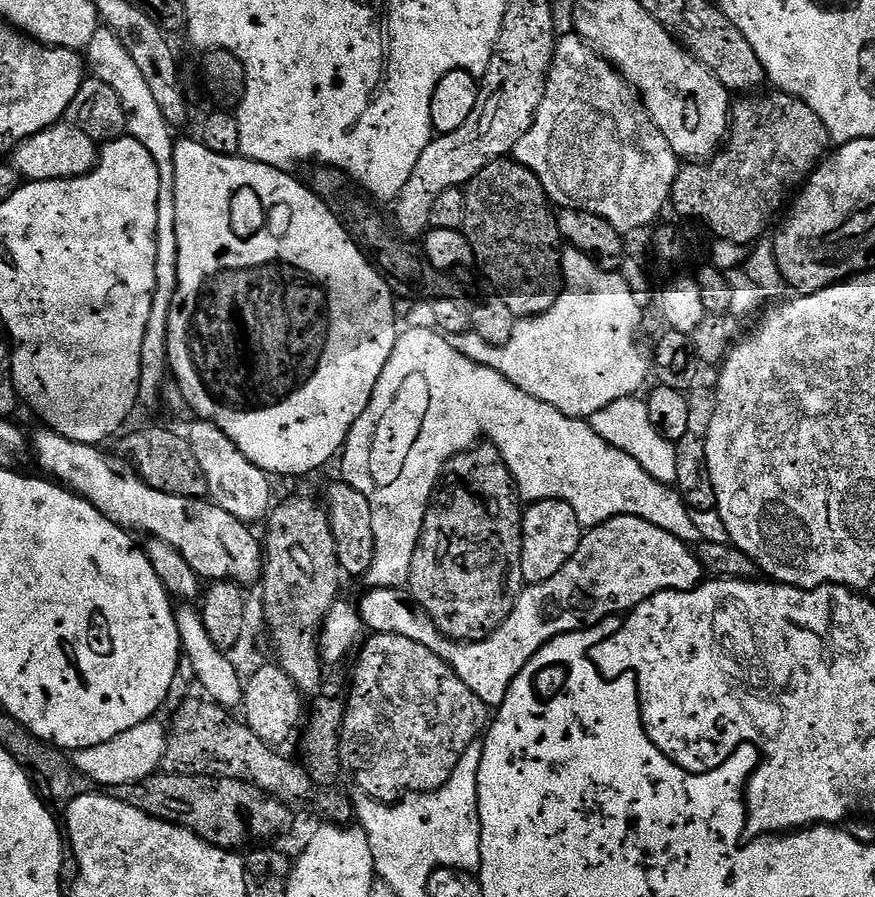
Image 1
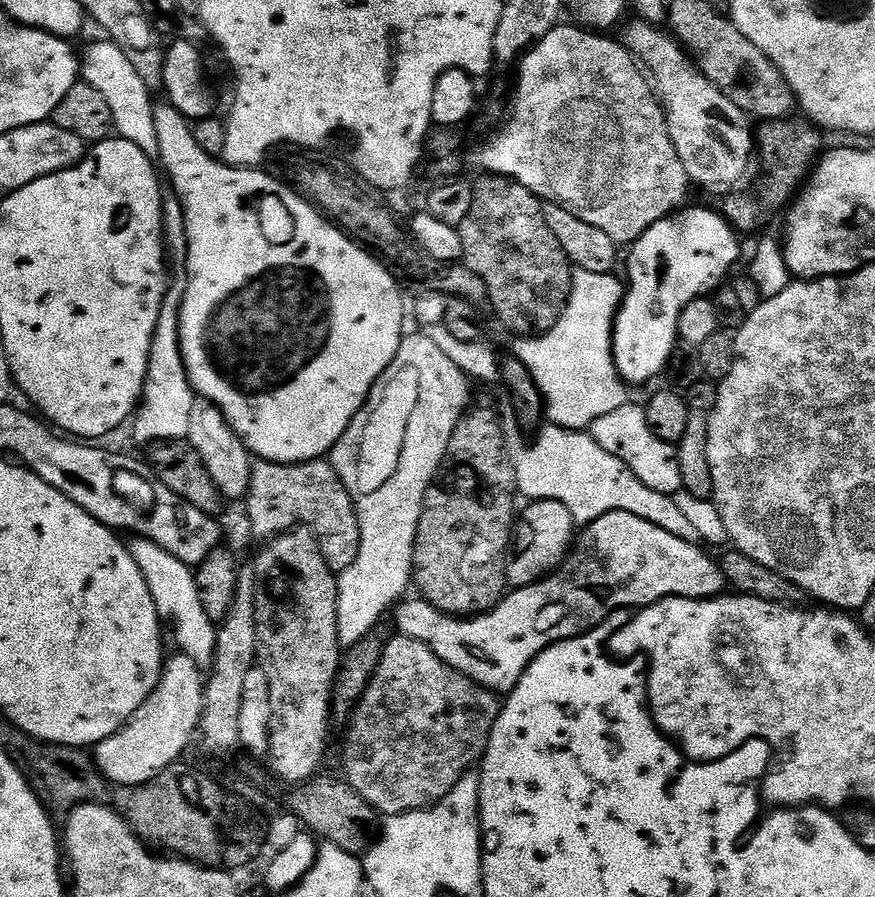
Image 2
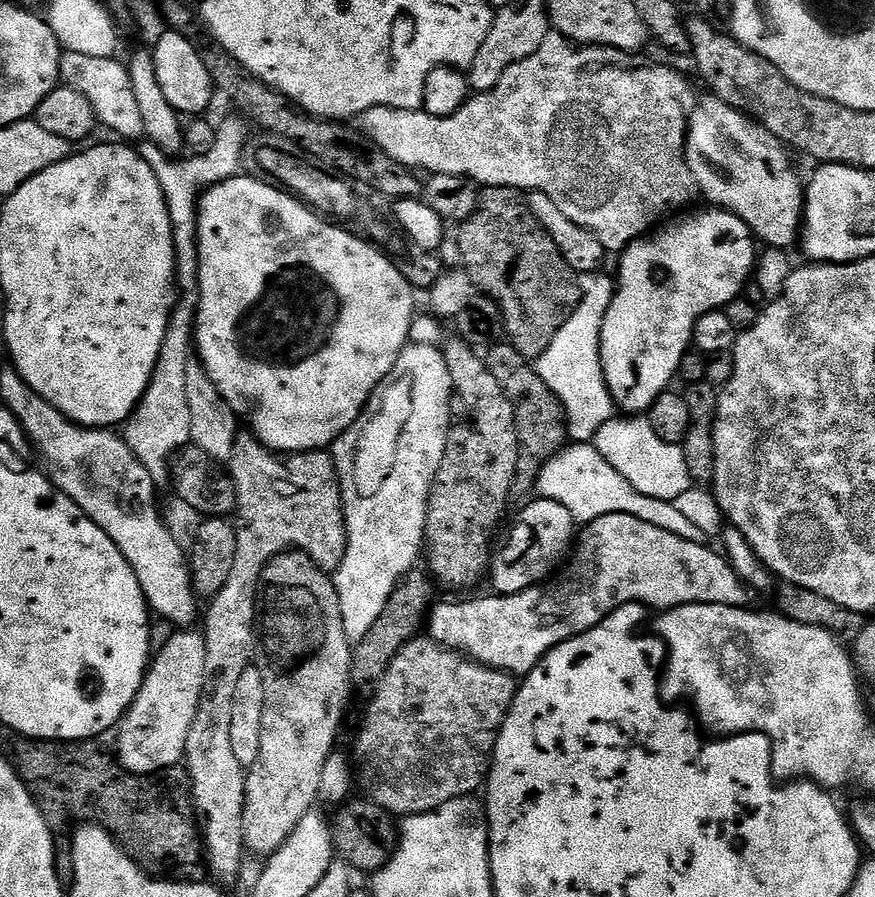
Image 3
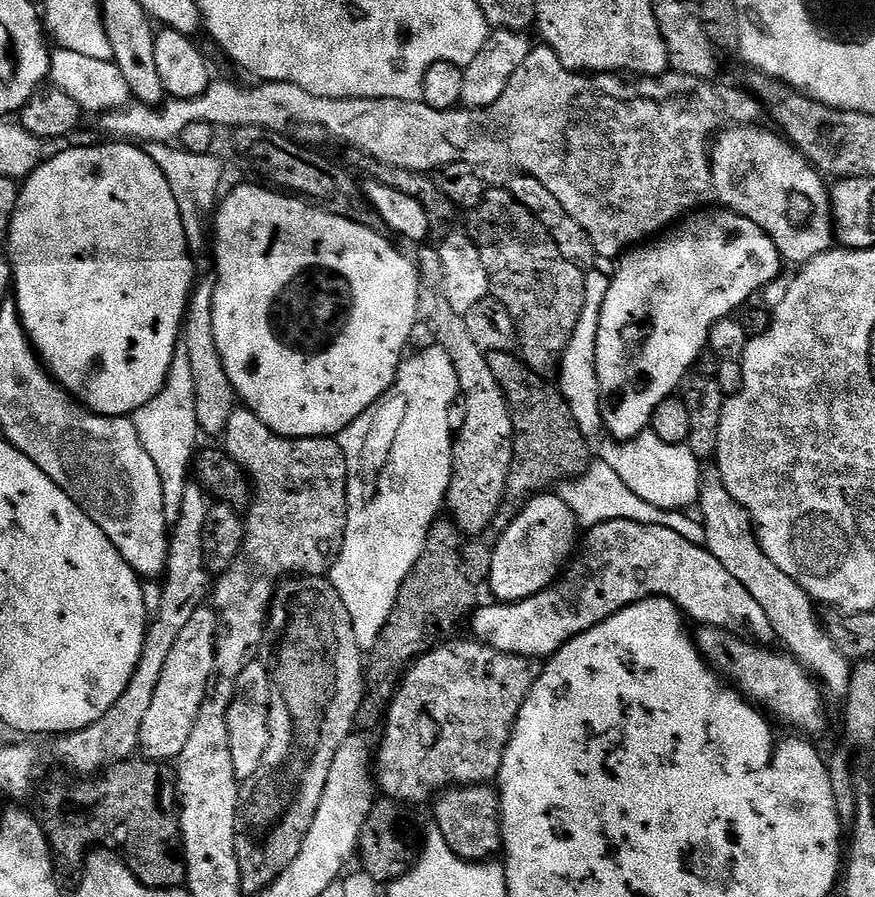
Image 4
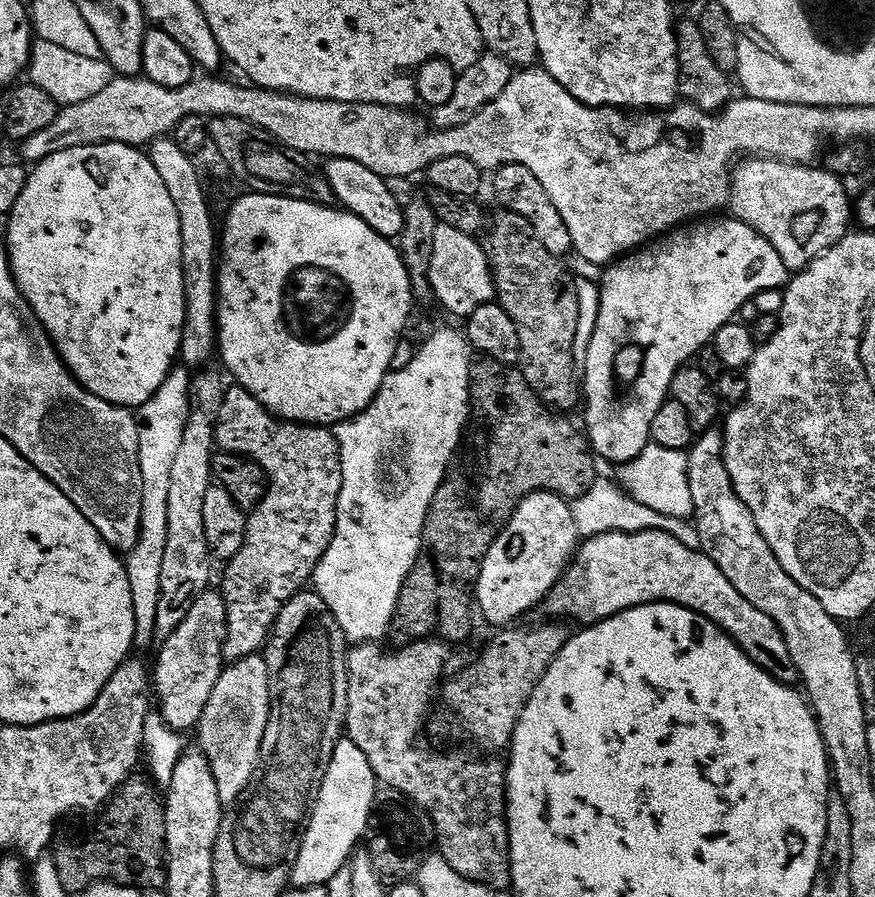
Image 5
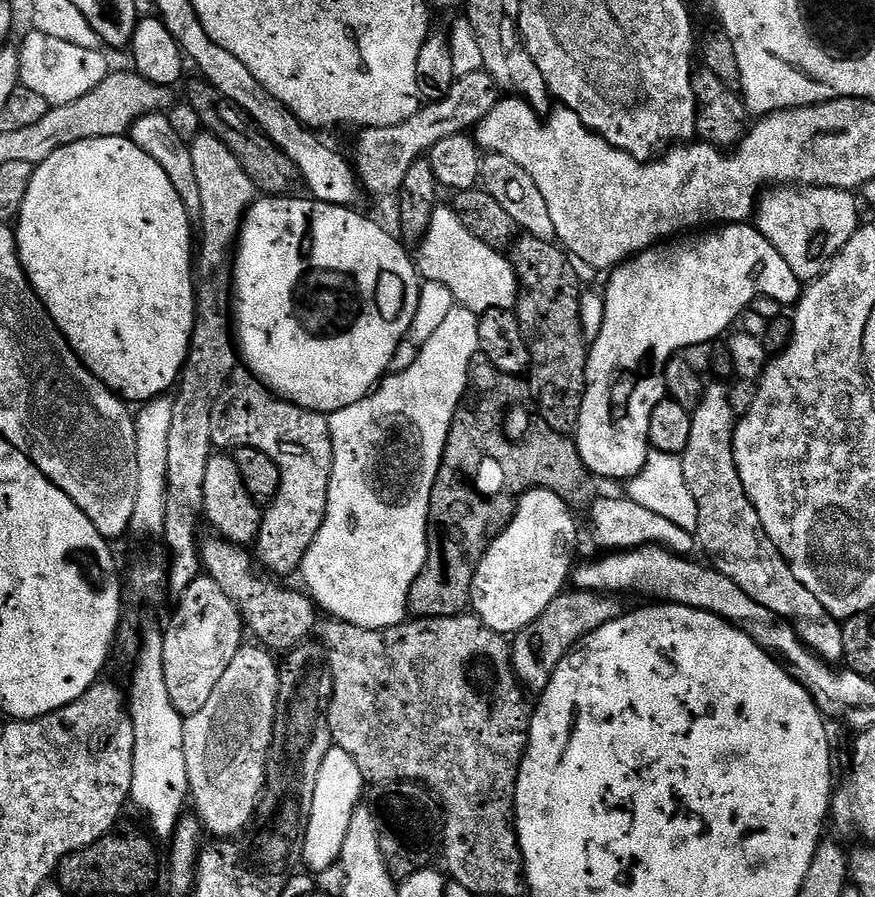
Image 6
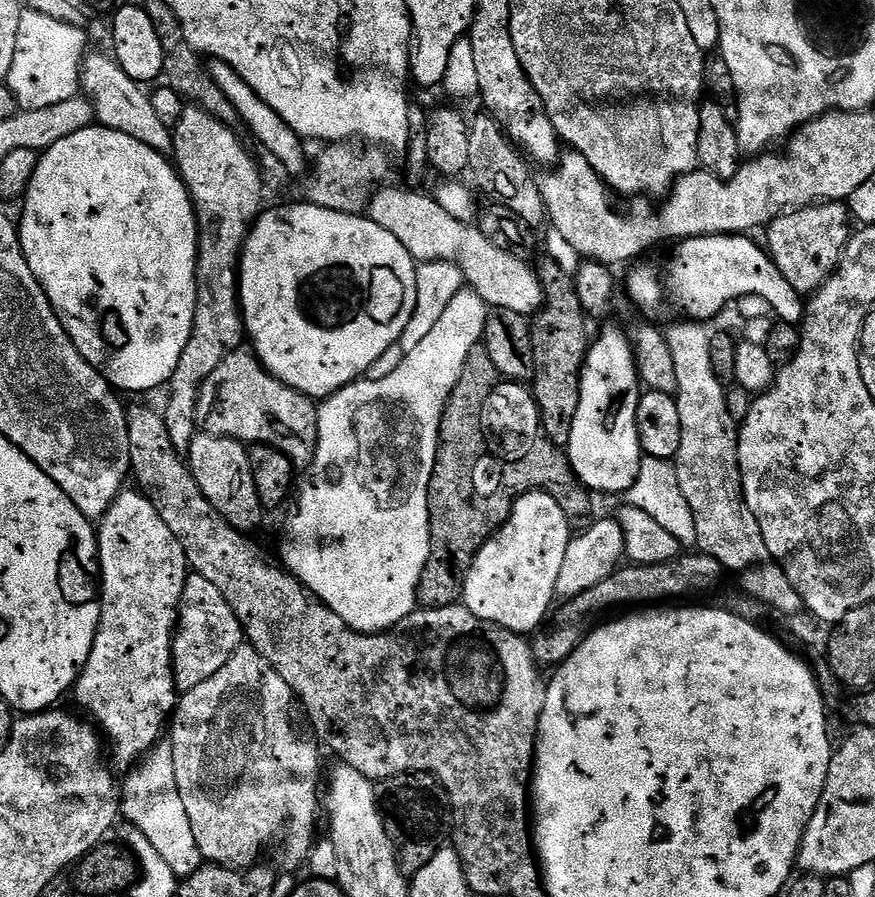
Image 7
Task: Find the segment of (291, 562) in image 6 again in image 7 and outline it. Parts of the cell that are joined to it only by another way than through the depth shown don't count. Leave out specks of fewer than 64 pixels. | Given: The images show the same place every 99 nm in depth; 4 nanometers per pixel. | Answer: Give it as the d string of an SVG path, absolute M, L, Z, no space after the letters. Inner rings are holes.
M241 346L220 365L220 389L208 412L209 436L225 436L245 446L267 446L288 457L293 465L311 465L316 457L317 401L274 378L261 364L251 347Z

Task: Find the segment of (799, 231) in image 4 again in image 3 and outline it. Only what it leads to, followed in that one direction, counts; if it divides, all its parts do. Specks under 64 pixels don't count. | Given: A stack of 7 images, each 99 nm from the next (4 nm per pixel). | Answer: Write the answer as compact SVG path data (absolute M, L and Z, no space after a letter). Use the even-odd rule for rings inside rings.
M701 99L688 117L686 155L693 181L703 195L705 192L712 199L711 203L715 207L725 212L733 212L738 219L746 222L757 241L765 240L763 243L770 248L791 249L791 244L795 240L797 243L802 232L806 188L802 180L800 184L791 162L788 161L789 149L781 144L778 138L774 138L770 130L757 124L751 116L731 108L725 100L707 99Z

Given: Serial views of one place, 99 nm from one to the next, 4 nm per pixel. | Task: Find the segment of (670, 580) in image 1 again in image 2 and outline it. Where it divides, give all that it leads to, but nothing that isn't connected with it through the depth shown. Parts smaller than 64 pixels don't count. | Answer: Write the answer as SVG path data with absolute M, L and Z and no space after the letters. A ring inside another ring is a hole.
M611 512L602 518L591 521L587 525L588 528L584 533L579 533L578 539L575 541L574 547L571 549L570 555L559 568L550 576L539 580L537 584L531 584L525 588L517 588L509 591L504 599L496 605L490 612L481 612L473 614L467 618L463 616L448 616L442 610L438 610L434 605L426 599L415 598L416 600L408 600L404 598L395 605L394 613L396 612L396 629L399 635L406 638L414 638L418 642L422 642L422 646L430 646L430 650L434 650L434 654L438 654L438 658L442 658L442 662L447 668L452 668L456 672L460 672L463 676L468 676L473 682L480 685L482 688L488 688L491 692L497 694L507 694L515 688L516 683L522 678L522 674L527 670L532 663L541 656L542 653L551 646L557 644L559 640L573 640L575 636L583 636L586 632L591 632L593 628L597 628L601 622L609 619L619 608L632 608L631 610L639 610L649 608L650 605L656 604L659 600L666 598L686 598L687 600L711 600L712 597L721 595L725 591L726 581L724 579L724 571L719 566L719 563L714 559L711 560L706 553L703 552L703 547L700 544L691 544L682 538L674 538L674 534L669 534L668 531L662 530L662 526L654 526L654 522L646 522L646 518L638 518L638 514L626 514L625 512Z

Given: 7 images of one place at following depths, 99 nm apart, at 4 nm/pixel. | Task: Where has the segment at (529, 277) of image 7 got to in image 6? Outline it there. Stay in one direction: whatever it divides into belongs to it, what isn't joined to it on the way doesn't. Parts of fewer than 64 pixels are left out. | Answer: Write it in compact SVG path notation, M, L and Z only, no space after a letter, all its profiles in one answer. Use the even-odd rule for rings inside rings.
M438 206L434 210L430 226L417 248L420 248L414 252L417 273L429 284L446 286L459 307L477 314L499 308L515 309L518 285L511 259L503 251L474 238L451 207Z

